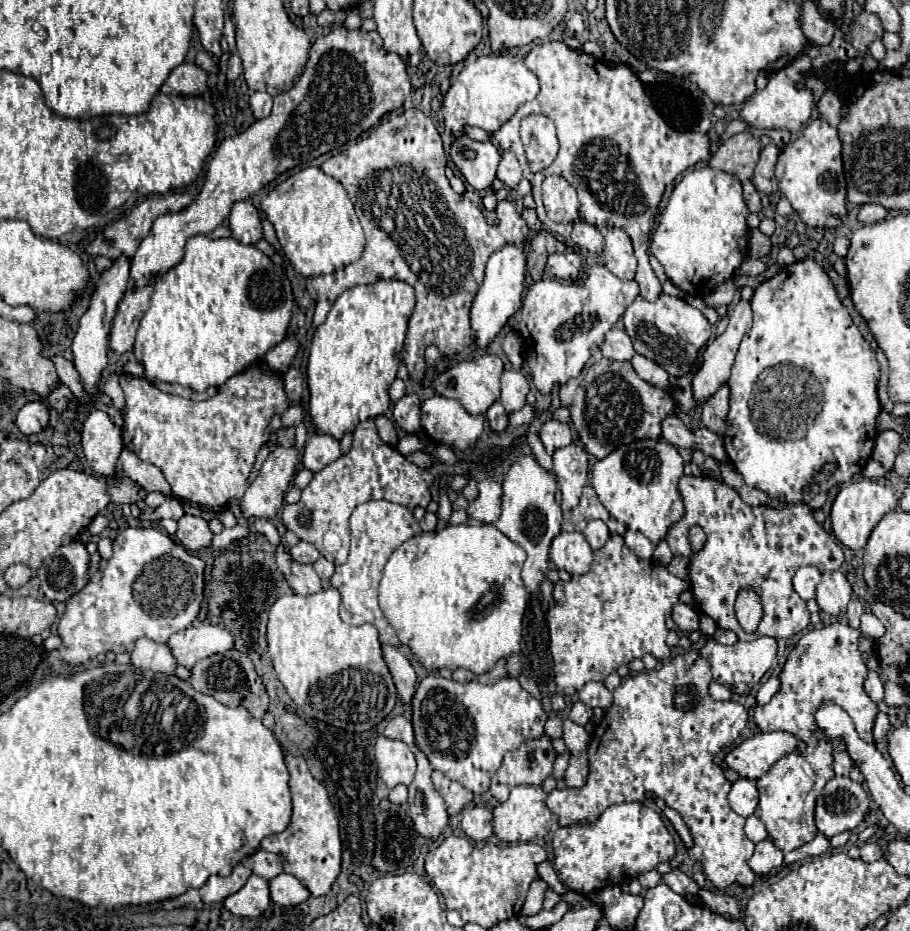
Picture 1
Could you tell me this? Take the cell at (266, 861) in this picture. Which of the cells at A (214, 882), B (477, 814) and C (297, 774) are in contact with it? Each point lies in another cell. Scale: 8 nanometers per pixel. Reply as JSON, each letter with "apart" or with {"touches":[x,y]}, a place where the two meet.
{"A":{"touches":[249,866]},"B":"apart","C":{"touches":[274,853]}}

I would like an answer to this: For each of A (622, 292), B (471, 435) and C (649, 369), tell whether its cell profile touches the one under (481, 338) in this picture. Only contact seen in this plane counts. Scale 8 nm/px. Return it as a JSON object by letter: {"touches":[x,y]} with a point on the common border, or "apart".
{"A":{"touches":[522,298]},"B":"apart","C":"apart"}

